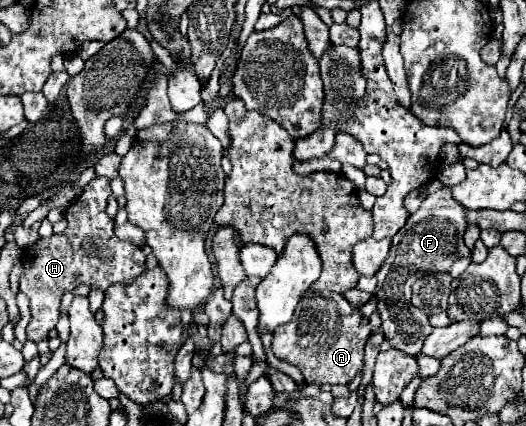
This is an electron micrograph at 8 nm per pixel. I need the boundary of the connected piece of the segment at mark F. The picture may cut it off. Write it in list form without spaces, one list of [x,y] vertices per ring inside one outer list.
[[[445,186],[429,194],[419,210],[407,218],[407,224],[395,234],[391,252],[383,266],[377,270],[377,290],[373,298],[377,300],[377,312],[381,316],[381,330],[389,338],[391,346],[405,350],[407,354],[419,354],[421,342],[429,336],[431,324],[427,314],[411,304],[411,286],[431,272],[447,272],[451,264],[459,258],[471,258],[471,250],[463,244],[463,234],[467,228],[467,210],[453,196],[451,188]]]

